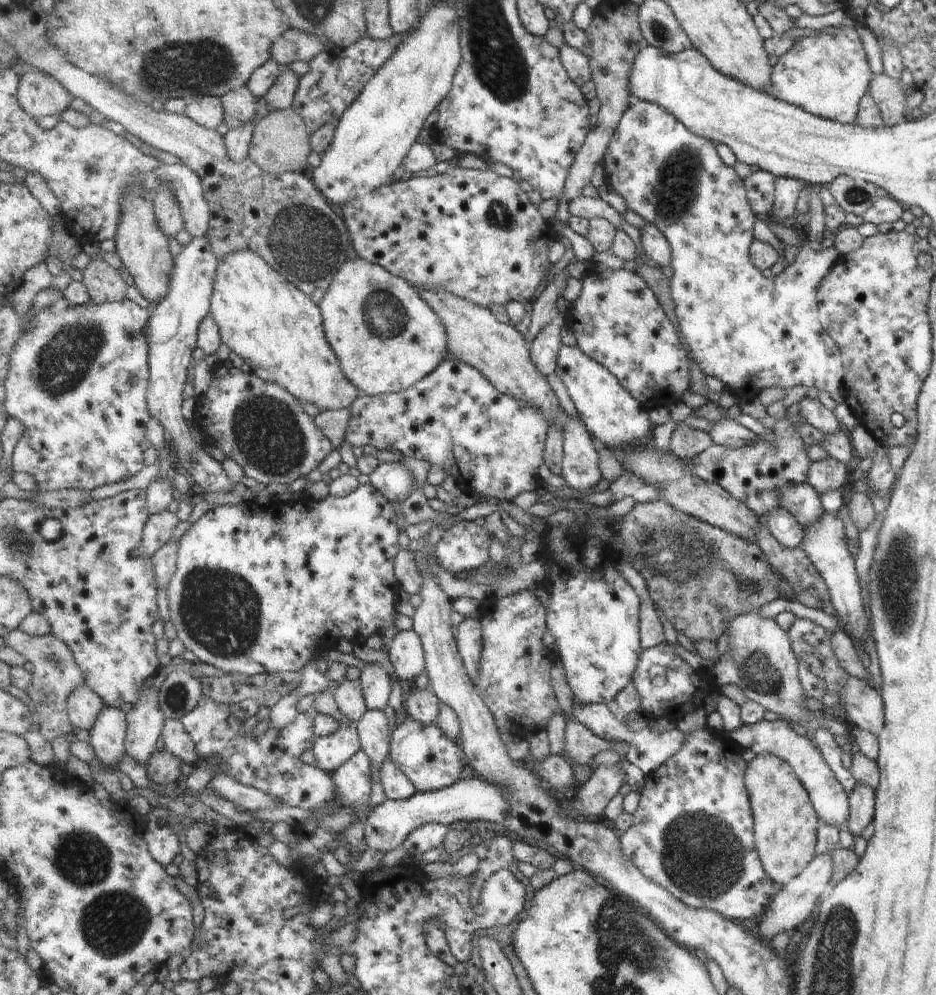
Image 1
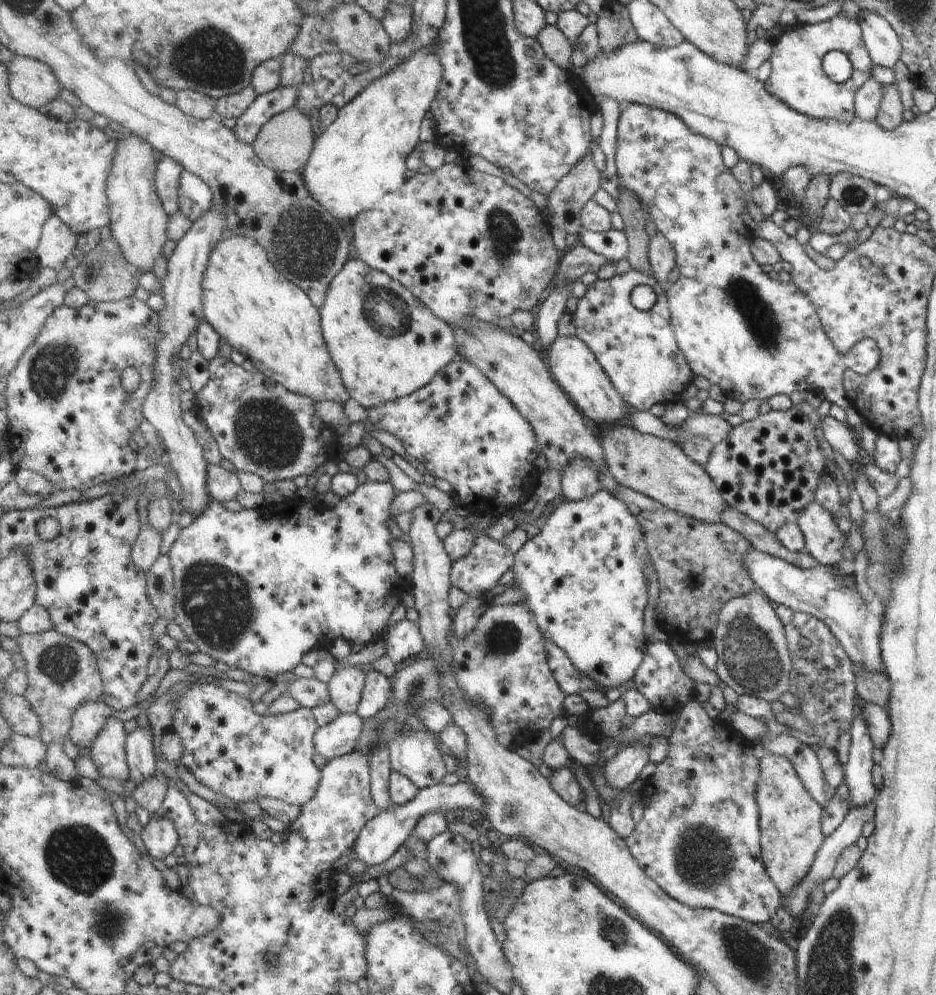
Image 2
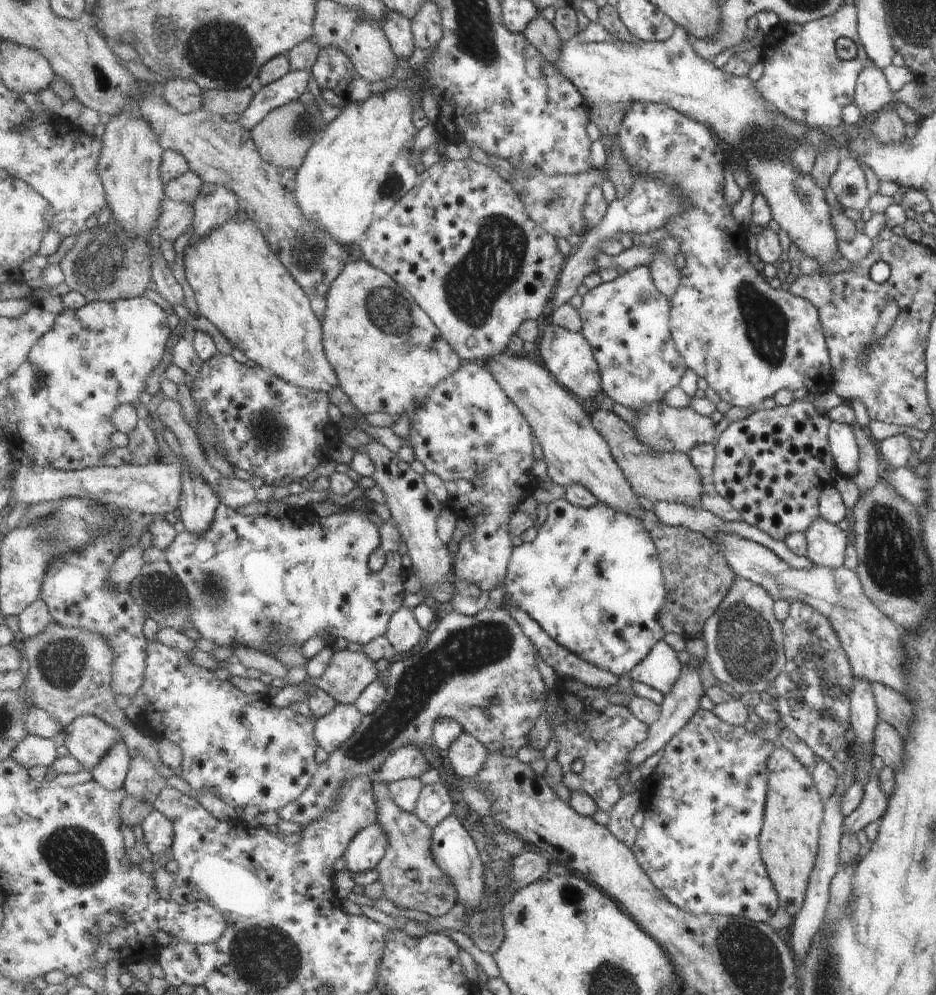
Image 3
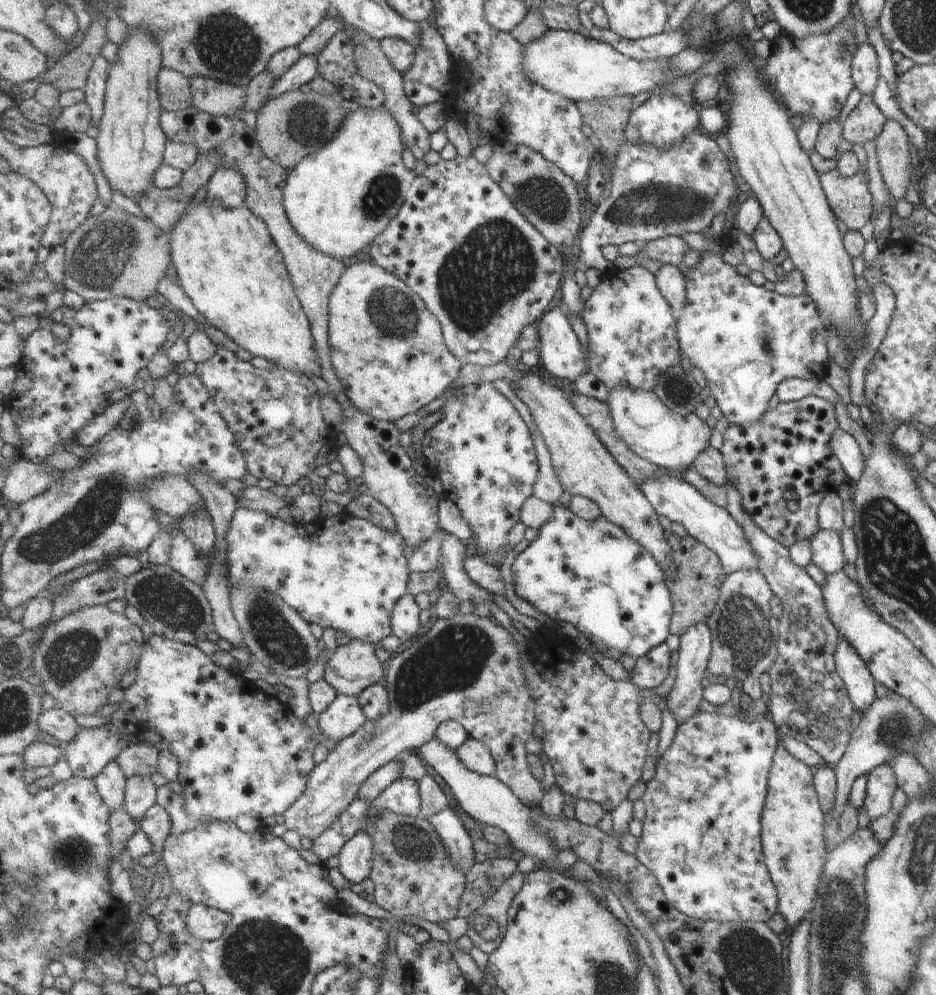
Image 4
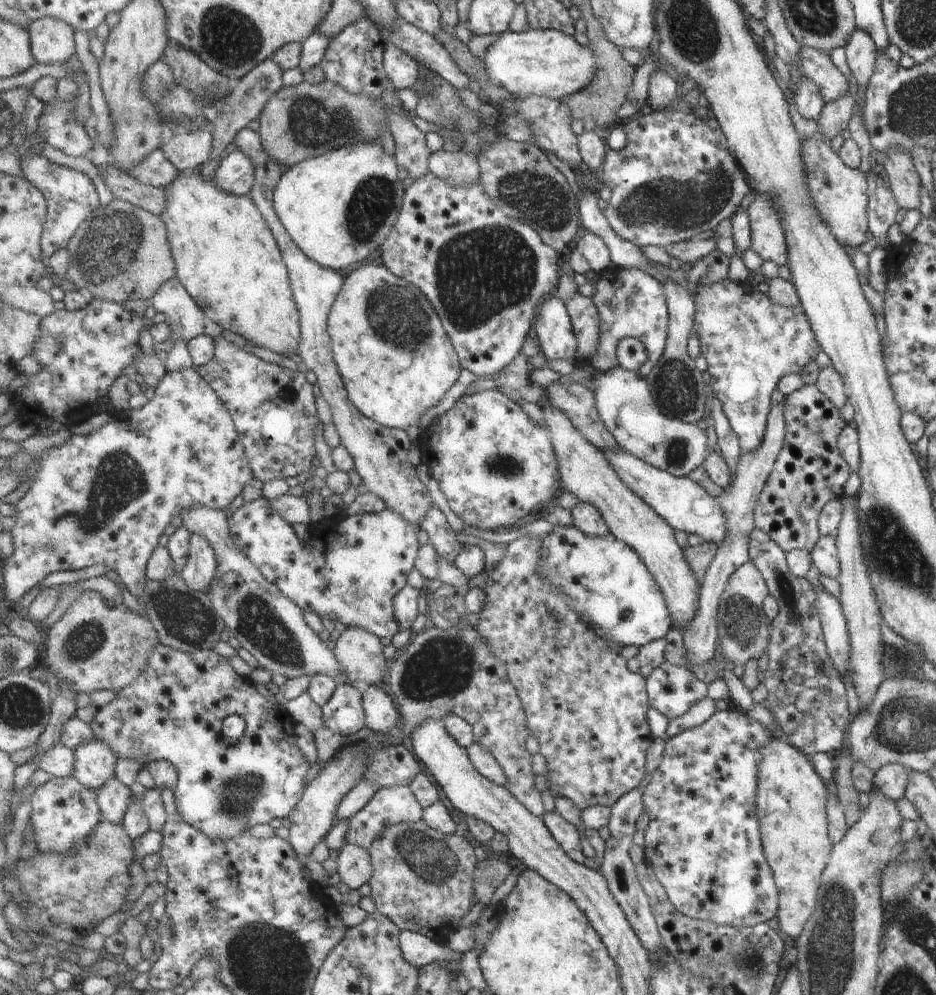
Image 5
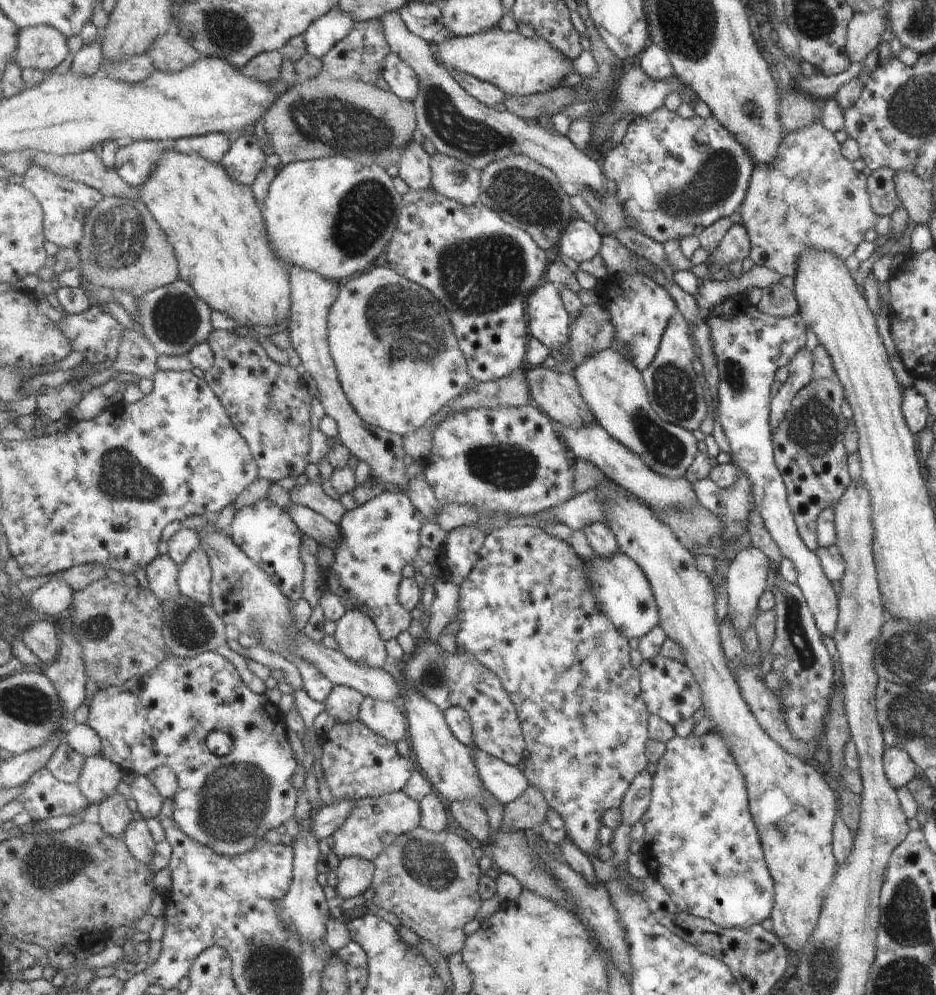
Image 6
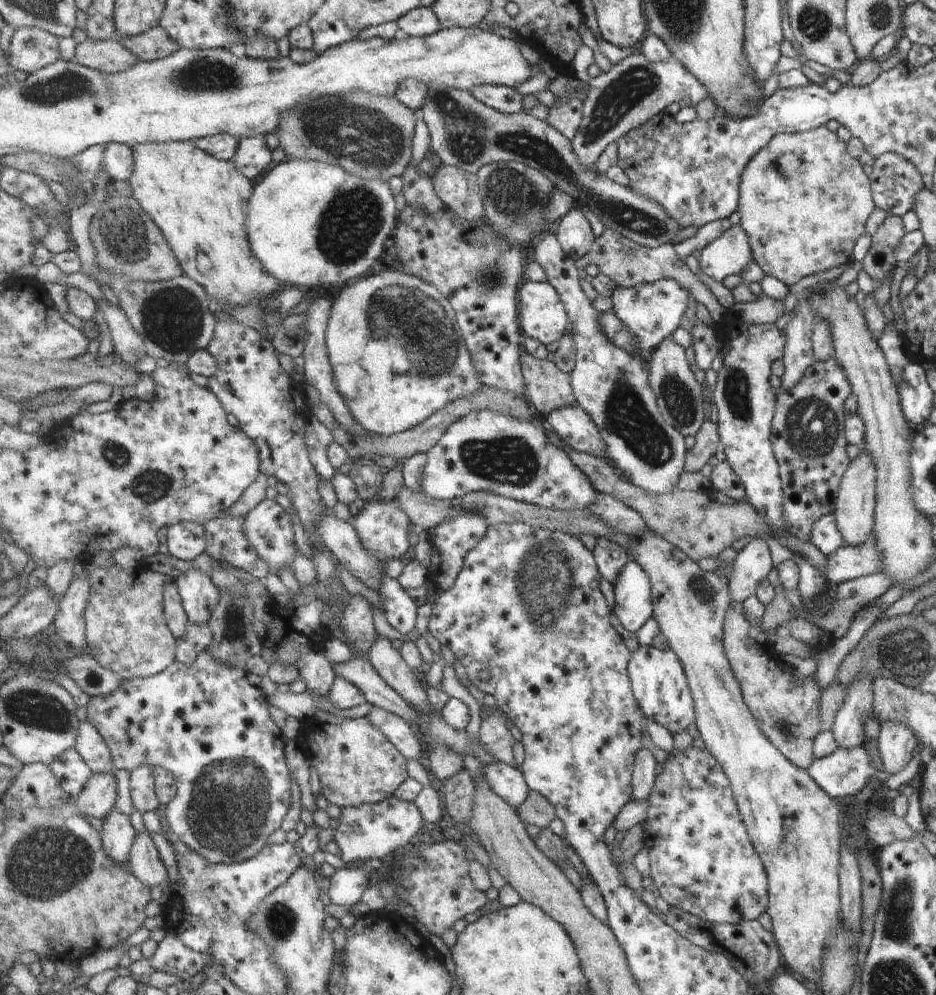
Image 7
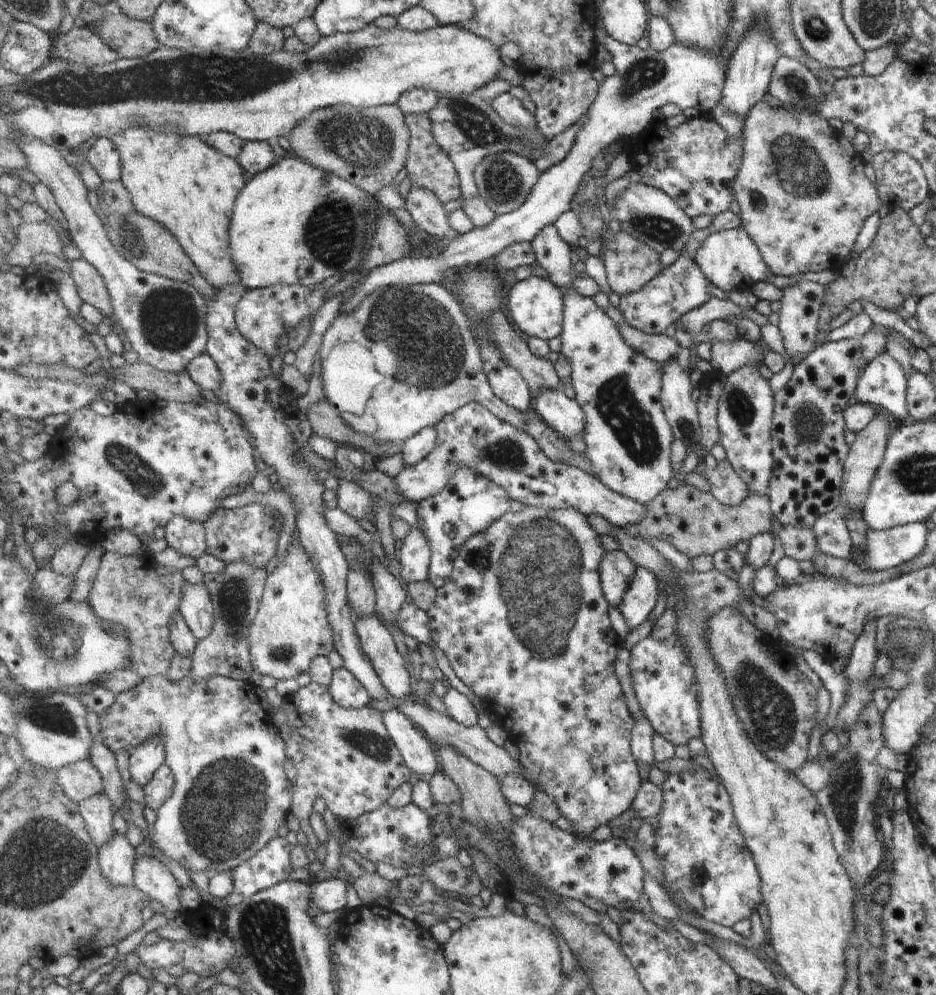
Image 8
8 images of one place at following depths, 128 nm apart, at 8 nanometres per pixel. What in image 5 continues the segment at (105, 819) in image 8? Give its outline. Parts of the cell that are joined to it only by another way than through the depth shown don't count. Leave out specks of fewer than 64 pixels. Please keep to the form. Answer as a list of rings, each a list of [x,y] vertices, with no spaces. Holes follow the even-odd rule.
[[[91,740],[89,744],[77,748],[75,752],[75,776],[87,788],[101,790],[117,774],[118,758],[111,748],[101,740]]]

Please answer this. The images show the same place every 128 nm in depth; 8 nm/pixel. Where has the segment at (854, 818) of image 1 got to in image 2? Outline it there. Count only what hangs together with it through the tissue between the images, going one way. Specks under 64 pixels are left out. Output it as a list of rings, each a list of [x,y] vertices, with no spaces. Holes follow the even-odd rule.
[[[855,706],[854,717],[848,728],[850,734],[848,760],[842,768],[851,808],[861,808],[871,803],[876,794],[870,771],[874,765],[872,761],[874,746],[869,738],[867,727],[857,711],[858,708]]]

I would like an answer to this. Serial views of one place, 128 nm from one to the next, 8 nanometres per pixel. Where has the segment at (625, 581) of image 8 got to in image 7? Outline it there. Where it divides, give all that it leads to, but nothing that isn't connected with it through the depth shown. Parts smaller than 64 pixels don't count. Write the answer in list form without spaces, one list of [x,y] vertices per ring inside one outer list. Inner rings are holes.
[[[599,537],[593,551],[602,578],[614,586],[614,580],[631,560],[628,550],[609,537]]]

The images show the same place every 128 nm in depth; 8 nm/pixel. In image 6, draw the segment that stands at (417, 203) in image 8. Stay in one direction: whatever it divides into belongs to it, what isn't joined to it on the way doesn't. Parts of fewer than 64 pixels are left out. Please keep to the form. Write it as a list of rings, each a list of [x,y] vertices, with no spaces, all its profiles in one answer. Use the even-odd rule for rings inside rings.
[[[411,139],[397,164],[397,175],[409,188],[420,191],[432,186],[430,156],[422,144]]]

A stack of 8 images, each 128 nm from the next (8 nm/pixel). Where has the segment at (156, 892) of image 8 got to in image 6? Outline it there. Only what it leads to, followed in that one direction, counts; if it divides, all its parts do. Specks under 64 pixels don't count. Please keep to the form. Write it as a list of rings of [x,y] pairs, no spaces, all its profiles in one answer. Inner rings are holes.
[[[133,819],[127,826],[123,839],[135,858],[150,868],[151,858],[153,858],[153,852],[155,852],[157,844],[146,819]]]

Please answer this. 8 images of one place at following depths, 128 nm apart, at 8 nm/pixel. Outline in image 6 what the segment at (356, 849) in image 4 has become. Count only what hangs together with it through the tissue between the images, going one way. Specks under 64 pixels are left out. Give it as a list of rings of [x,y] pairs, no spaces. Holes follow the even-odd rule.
[[[347,857],[336,868],[337,885],[335,890],[342,898],[353,898],[372,887],[376,866],[373,861],[359,857]]]

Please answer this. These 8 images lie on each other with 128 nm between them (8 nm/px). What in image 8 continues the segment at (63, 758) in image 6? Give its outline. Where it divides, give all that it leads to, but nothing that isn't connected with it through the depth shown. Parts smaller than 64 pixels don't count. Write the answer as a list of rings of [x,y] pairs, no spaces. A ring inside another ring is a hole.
[[[89,760],[72,762],[55,770],[58,783],[65,794],[78,803],[81,799],[103,793],[101,773]]]

